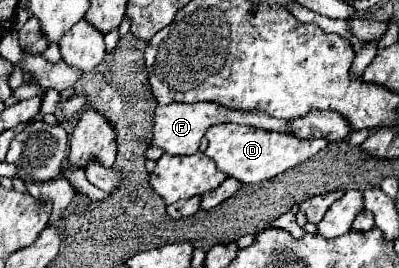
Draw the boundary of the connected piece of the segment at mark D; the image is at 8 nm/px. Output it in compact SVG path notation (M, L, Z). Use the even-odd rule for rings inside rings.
M215 124L205 132L209 146L205 154L217 164L221 172L233 176L245 184L257 184L269 180L299 162L315 156L321 148L327 146L327 140L301 140L295 136L287 136L281 132L269 132L261 128L249 128L241 124Z

